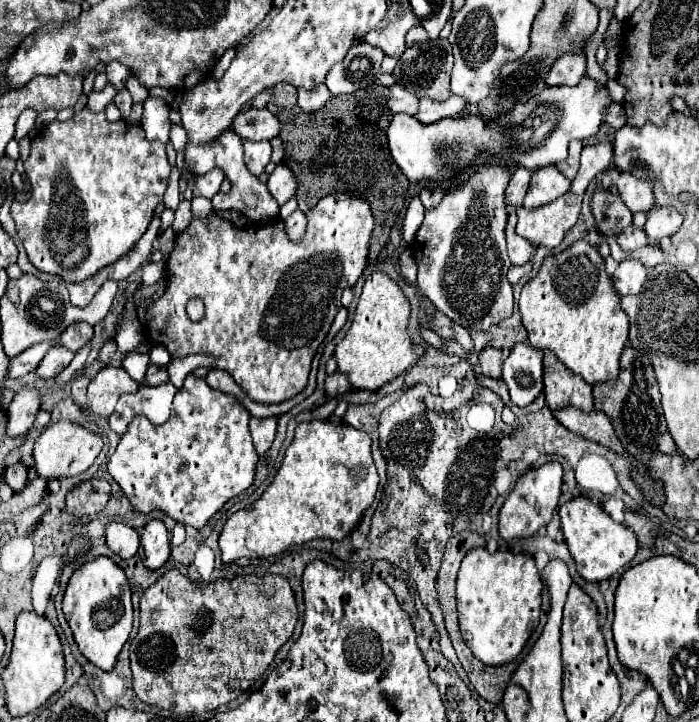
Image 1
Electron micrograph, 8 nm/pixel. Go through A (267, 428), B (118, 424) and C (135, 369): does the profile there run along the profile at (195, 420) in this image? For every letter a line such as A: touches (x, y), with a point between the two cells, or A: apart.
A: touches (251, 438)
B: touches (149, 420)
C: apart

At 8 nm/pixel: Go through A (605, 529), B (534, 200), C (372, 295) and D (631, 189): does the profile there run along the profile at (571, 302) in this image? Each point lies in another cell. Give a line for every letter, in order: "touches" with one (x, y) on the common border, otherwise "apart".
A: apart
B: apart
C: apart
D: apart

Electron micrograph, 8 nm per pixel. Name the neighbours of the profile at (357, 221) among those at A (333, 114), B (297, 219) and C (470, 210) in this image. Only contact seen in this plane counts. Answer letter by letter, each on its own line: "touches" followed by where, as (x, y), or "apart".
A: touches (370, 210)
B: touches (302, 235)
C: apart

